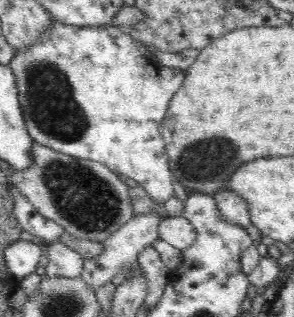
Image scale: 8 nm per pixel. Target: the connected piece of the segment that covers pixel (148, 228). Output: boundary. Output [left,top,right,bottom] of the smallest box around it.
[82,202,167,289]

